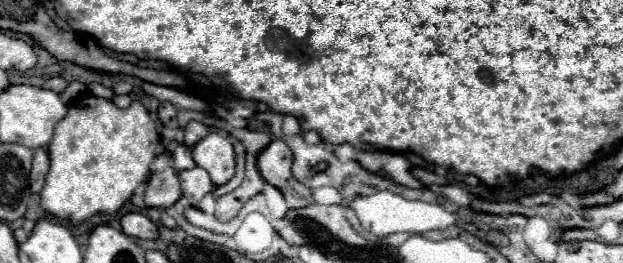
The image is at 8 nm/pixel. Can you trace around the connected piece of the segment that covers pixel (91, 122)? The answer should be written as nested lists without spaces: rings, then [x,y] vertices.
[[[91,94],[84,96],[76,105],[70,105],[66,117],[54,129],[54,139],[48,147],[50,171],[46,175],[44,189],[40,191],[40,207],[58,219],[70,217],[72,223],[82,223],[96,213],[116,213],[124,201],[132,197],[136,185],[148,179],[158,143],[160,135],[156,131],[156,123],[140,101],[132,101],[130,107],[120,109],[112,100]]]

